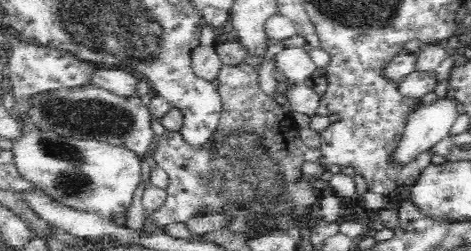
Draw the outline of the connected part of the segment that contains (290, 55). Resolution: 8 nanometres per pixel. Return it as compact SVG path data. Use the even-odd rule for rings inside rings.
M285 47L274 57L276 69L285 76L291 84L311 83L319 73L314 61L302 47Z

